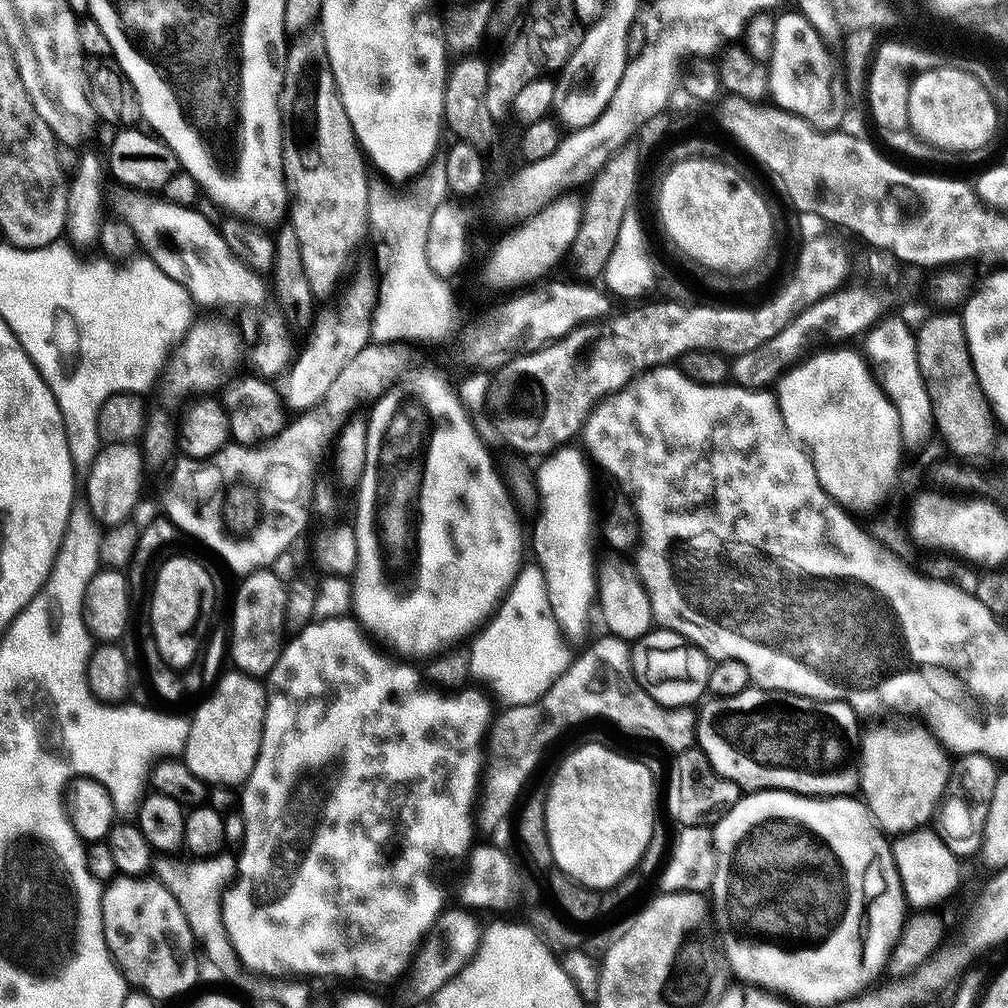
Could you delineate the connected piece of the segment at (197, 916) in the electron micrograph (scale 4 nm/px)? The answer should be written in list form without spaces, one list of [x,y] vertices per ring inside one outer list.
[[[160,854],[154,860],[154,876],[166,886],[166,890],[170,890],[170,894],[174,894],[174,902],[182,906],[182,914],[186,914],[186,922],[190,926],[197,945],[202,949],[203,959],[205,961],[208,959],[222,975],[236,976],[242,972],[242,965],[226,934],[226,926],[222,918],[224,905],[222,893],[234,880],[228,872],[236,876],[237,857],[228,855],[192,858],[189,859],[189,864],[182,864],[175,860],[177,858],[175,855]]]

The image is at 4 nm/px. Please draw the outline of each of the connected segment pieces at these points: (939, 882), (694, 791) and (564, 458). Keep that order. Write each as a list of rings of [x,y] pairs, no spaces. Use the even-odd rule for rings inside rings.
[[[925,826],[912,832],[897,835],[891,841],[892,857],[902,882],[905,901],[916,910],[932,910],[942,900],[956,892],[960,884],[961,857],[952,852],[952,847],[939,831]]]
[[[699,746],[675,753],[668,768],[668,812],[676,826],[715,826],[740,801],[742,789],[730,778],[718,774]]]
[[[561,446],[549,452],[539,461],[540,469],[534,472],[535,488],[538,497],[536,525],[530,532],[530,548],[536,551],[535,563],[544,572],[545,586],[553,614],[565,633],[580,632],[588,624],[588,611],[593,611],[597,603],[596,569],[597,561],[592,561],[592,490],[588,482],[586,456],[579,447]]]

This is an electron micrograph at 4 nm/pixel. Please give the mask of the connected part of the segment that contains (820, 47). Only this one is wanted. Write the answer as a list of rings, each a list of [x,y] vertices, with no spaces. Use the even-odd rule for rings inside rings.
[[[777,15],[774,50],[766,63],[766,88],[775,107],[801,116],[807,124],[821,130],[836,130],[843,125],[840,123],[844,120],[844,104],[836,97],[836,68],[832,65],[834,57],[816,32],[786,32],[782,17]]]

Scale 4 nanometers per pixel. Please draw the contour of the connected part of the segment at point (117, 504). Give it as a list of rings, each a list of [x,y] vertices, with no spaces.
[[[118,442],[117,444],[104,444],[100,452],[96,455],[92,462],[91,468],[86,473],[86,479],[83,481],[82,492],[88,495],[87,507],[92,513],[92,517],[96,519],[96,523],[101,526],[111,526],[114,524],[123,524],[129,519],[128,516],[136,508],[136,503],[140,500],[140,491],[144,488],[144,472],[146,473],[146,465],[144,463],[144,454],[139,443]]]

